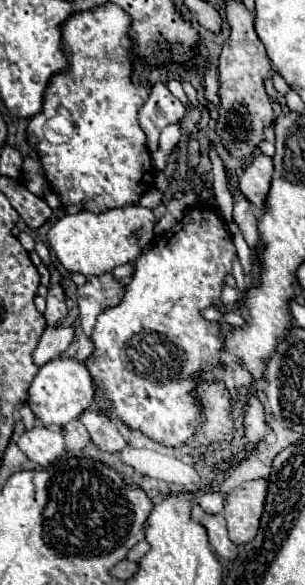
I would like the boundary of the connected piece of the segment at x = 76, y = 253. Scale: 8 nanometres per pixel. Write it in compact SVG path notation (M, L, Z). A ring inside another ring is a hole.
M129 205L129 207L109 209L103 213L81 211L77 215L65 215L51 227L47 239L57 259L67 271L71 273L77 271L89 277L89 275L101 275L105 271L115 269L117 265L137 259L139 251L147 243L151 243L153 227L155 227L155 217L151 209L145 209L141 205Z

